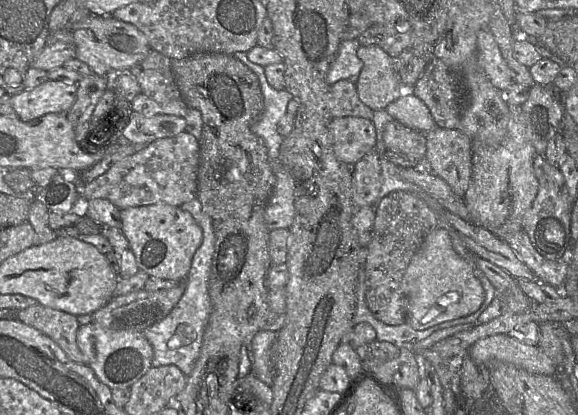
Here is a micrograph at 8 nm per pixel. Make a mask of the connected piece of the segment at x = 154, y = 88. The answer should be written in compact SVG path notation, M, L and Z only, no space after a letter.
M151 49L147 57L129 71L138 81L141 93L160 105L162 114L185 117L189 107L176 85L171 60Z

